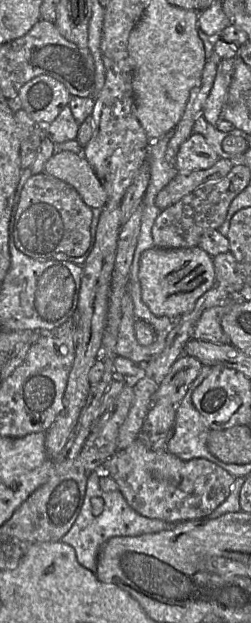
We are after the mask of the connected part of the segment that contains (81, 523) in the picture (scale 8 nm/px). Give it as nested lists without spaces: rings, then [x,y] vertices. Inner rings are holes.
[[[94,470],[88,477],[80,513],[70,530],[61,539],[62,542],[74,548],[77,561],[93,573],[97,569],[98,553],[110,538],[157,533],[170,528],[174,524],[142,516],[127,503],[119,490],[113,492],[101,490],[99,486],[99,478],[101,475],[101,470]],[[93,497],[101,497],[104,500],[104,509],[99,515],[94,515],[92,512],[91,499]]]

